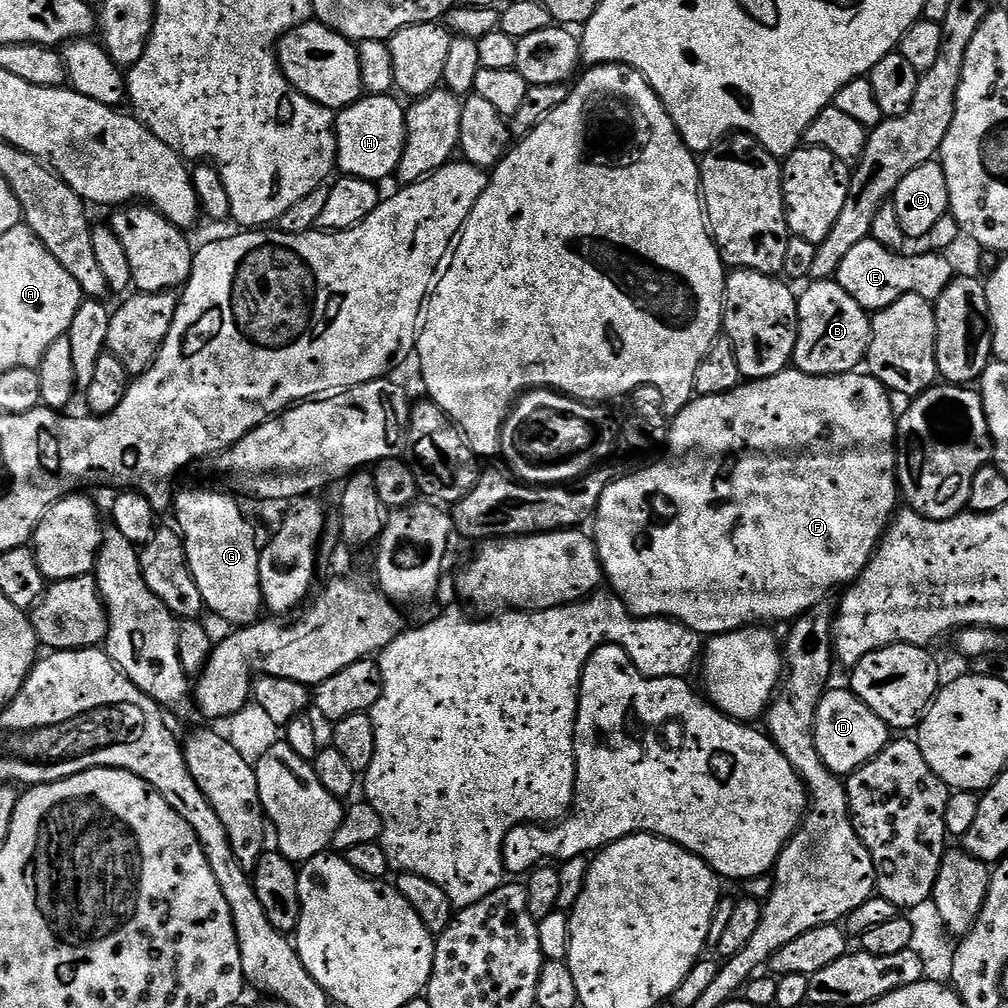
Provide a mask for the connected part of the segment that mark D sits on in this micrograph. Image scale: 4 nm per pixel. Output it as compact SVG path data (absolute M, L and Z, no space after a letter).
M829 687L818 702L812 727L814 742L822 762L835 776L847 778L870 762L890 742L890 729L847 687Z

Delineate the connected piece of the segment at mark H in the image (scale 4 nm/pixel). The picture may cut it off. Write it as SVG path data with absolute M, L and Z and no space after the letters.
M364 94L359 100L355 100L349 108L339 109L334 116L334 143L336 155L335 167L346 176L357 176L363 180L381 182L389 176L395 177L396 167L400 165L400 159L404 153L404 140L408 137L404 114L405 105L395 100L392 94Z

